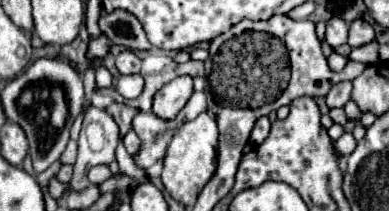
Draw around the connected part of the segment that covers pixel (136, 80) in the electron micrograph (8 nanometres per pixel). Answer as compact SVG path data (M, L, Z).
M130 74L130 76L120 76L116 90L124 98L138 98L144 90L144 78L140 74Z

